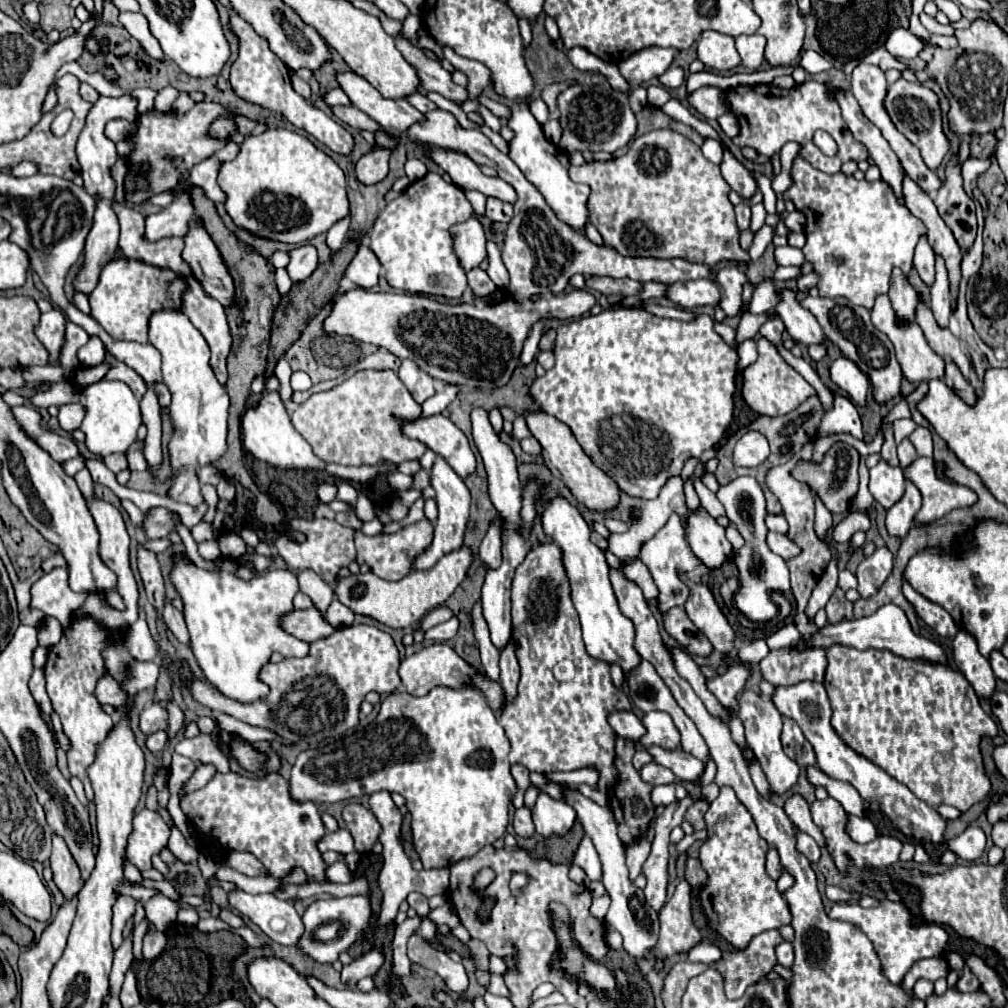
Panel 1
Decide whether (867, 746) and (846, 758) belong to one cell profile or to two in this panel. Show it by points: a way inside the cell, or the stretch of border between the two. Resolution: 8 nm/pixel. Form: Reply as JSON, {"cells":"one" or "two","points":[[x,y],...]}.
{"cells":"two","points":[[830,722],[837,735],[839,735],[847,747],[854,749],[859,755],[866,757],[877,767],[883,769],[887,775],[893,777]]}

